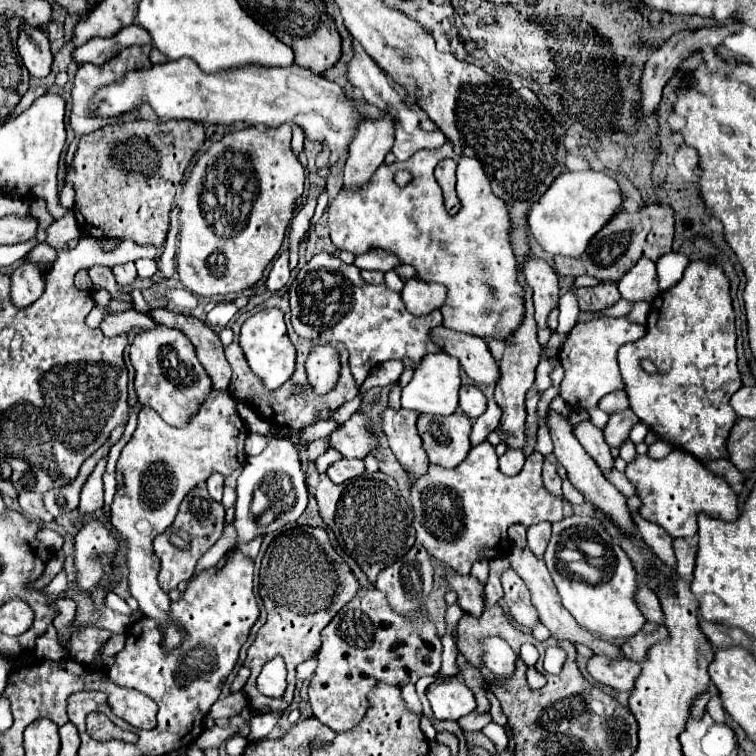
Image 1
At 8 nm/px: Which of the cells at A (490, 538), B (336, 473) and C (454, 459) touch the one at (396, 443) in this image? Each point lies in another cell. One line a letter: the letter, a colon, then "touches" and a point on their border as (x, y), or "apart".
A: touches (422, 475)
B: apart
C: touches (421, 440)

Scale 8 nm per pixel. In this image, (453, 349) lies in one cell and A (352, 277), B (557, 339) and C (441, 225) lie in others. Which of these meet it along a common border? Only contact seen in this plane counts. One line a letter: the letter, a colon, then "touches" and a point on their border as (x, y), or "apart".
A: touches (432, 339)
B: apart
C: touches (464, 332)

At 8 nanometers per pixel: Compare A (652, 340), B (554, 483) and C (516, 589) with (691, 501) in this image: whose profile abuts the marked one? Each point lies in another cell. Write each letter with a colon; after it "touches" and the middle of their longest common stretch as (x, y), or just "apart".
A: touches (689, 453)
B: apart
C: apart

